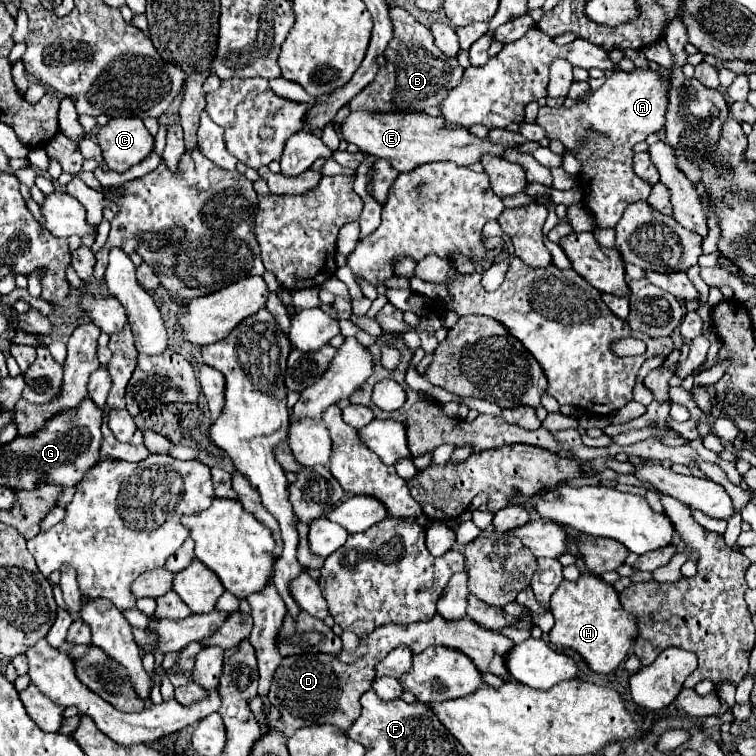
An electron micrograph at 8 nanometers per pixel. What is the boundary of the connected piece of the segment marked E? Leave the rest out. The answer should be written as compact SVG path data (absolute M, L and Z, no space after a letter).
M350 113L340 123L340 133L346 143L354 143L362 153L374 155L378 159L386 159L398 173L410 173L412 169L434 163L434 161L452 161L456 165L478 163L484 153L498 155L506 151L506 147L498 143L490 143L488 139L478 139L470 135L466 129L444 129L444 121L440 117L430 117L426 113Z

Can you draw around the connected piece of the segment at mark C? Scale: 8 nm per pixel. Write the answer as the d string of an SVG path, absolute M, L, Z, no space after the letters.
M140 117L110 119L108 125L98 129L96 139L104 163L110 171L118 173L140 163L154 149L154 137L148 133Z

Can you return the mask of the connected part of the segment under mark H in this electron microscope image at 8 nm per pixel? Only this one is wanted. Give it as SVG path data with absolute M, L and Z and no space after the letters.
M582 573L578 581L562 581L552 593L550 611L556 619L548 633L550 643L576 651L594 673L606 675L614 671L626 659L638 635L636 621L622 609L614 587L592 573Z

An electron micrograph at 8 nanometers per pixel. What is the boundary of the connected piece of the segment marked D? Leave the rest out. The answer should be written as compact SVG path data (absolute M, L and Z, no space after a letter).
M438 615L438 619L417 622L414 625L388 623L376 627L372 633L360 637L360 645L354 651L340 651L338 655L308 653L284 657L272 677L268 701L280 709L282 721L290 731L306 725L324 725L324 723L330 723L346 731L360 715L360 697L372 687L372 681L376 677L374 667L380 663L380 659L384 659L392 649L400 645L408 645L414 654L422 653L430 645L450 647L470 657L470 661L480 671L490 671L494 675L500 675L504 681L512 681L512 677L508 677L508 669L504 667L504 655L514 645L512 639L504 637L498 631L488 631L476 625L476 621L472 621L470 617L464 617L460 621L444 621L444 617Z

